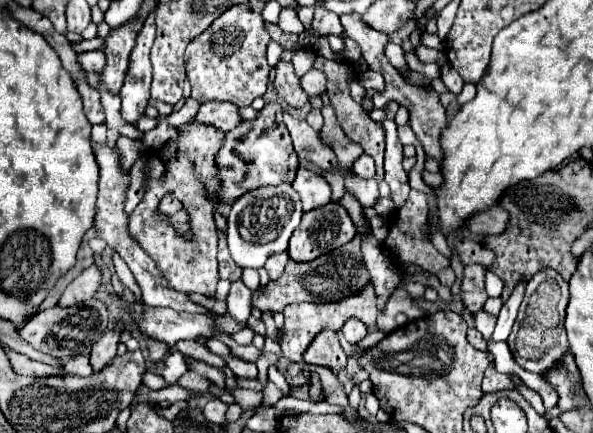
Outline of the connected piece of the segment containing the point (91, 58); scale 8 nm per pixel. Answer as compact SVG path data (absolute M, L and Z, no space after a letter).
M87 51L87 53L81 53L77 61L85 71L101 71L105 65L105 55L103 51Z

